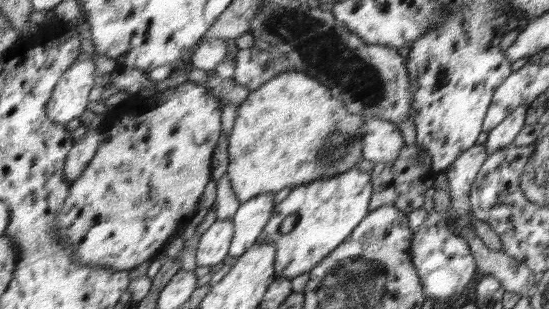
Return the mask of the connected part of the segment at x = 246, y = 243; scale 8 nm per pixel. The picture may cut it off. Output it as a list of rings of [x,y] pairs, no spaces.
[[[275,192],[263,193],[251,201],[240,203],[232,216],[235,223],[234,237],[228,250],[229,256],[240,257],[254,246],[263,227],[272,215]]]

